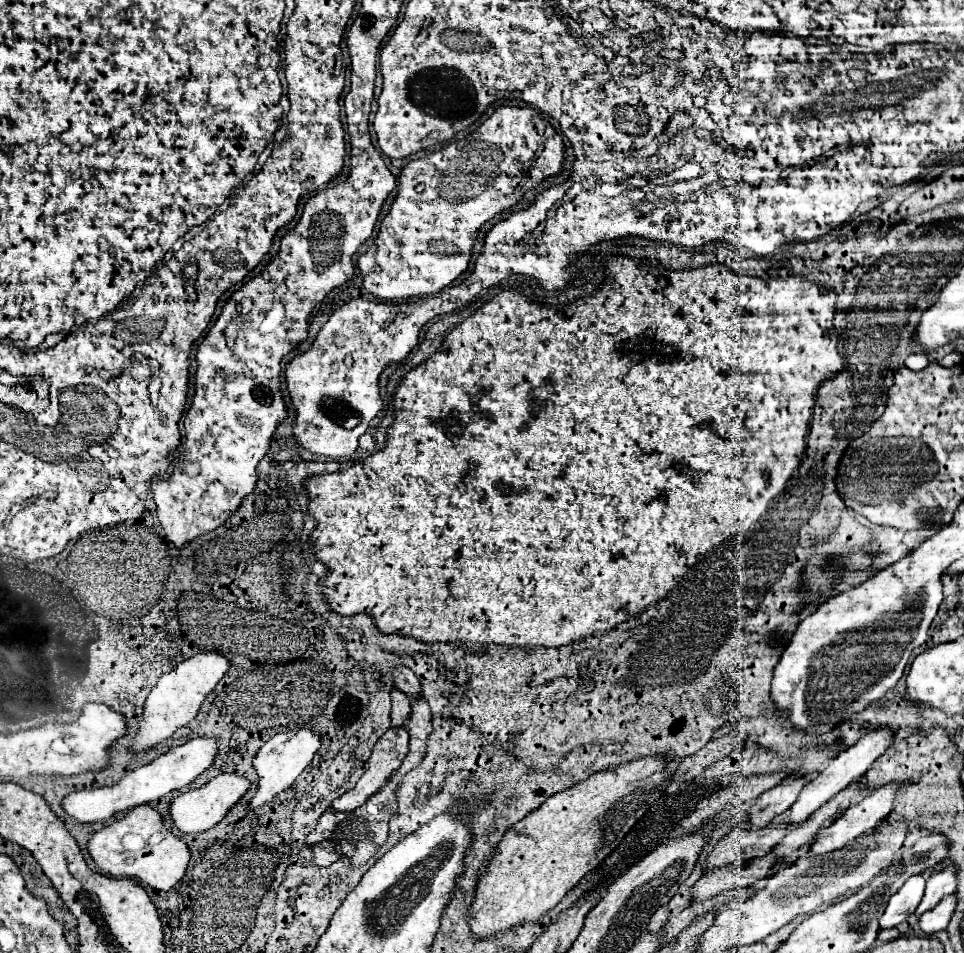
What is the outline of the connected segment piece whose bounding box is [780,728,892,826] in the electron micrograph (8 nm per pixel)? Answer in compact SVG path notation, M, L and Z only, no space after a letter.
M888 728L876 730L876 732L866 734L866 736L864 736L858 744L854 744L852 748L840 752L840 756L836 756L836 758L828 764L828 768L826 768L824 772L816 774L816 776L800 790L798 800L788 808L788 814L780 820L780 824L798 826L798 824L802 824L804 820L808 820L820 806L824 806L832 796L836 796L838 792L842 792L846 786L850 786L850 782L852 782L854 778L858 778L860 774L864 774L864 772L868 770L868 766L876 760L876 756L880 756L880 754L888 748L888 744L892 742L890 736L892 736L892 732L890 732Z

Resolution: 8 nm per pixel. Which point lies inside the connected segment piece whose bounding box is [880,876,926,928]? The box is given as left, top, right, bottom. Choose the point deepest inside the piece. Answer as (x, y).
(905, 901)

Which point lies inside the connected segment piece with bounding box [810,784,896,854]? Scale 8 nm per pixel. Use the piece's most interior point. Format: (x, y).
(859, 818)

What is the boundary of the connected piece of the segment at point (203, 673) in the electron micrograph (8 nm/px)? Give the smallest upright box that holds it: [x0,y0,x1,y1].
[128,652,230,752]

